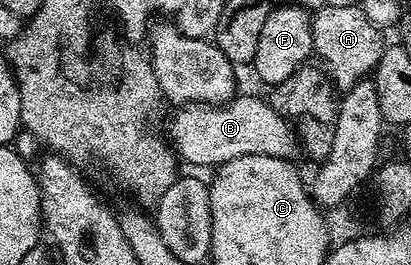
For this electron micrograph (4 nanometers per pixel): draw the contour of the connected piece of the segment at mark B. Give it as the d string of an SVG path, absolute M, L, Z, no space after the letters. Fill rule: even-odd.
M242 94L235 95L234 99L229 100L226 104L183 104L177 109L178 112L174 117L169 117L168 120L168 140L172 145L179 161L186 164L199 164L200 166L208 166L213 169L224 162L232 162L232 158L244 158L248 154L264 154L268 158L280 158L281 160L293 161L294 155L299 155L300 141L296 135L295 129L292 127L291 121L287 117L281 116L280 113L271 106L269 99L258 96L242 96Z

